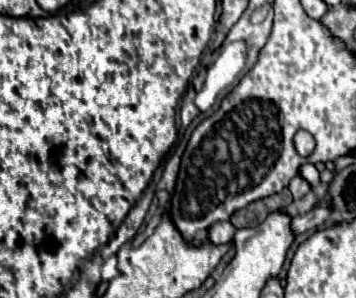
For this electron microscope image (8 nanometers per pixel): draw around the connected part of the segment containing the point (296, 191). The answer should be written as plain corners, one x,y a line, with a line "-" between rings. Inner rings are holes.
293,177
291,183
288,185
288,189
291,191
293,199
301,199
311,187
309,187
309,183
307,183
305,179
301,179
301,177

